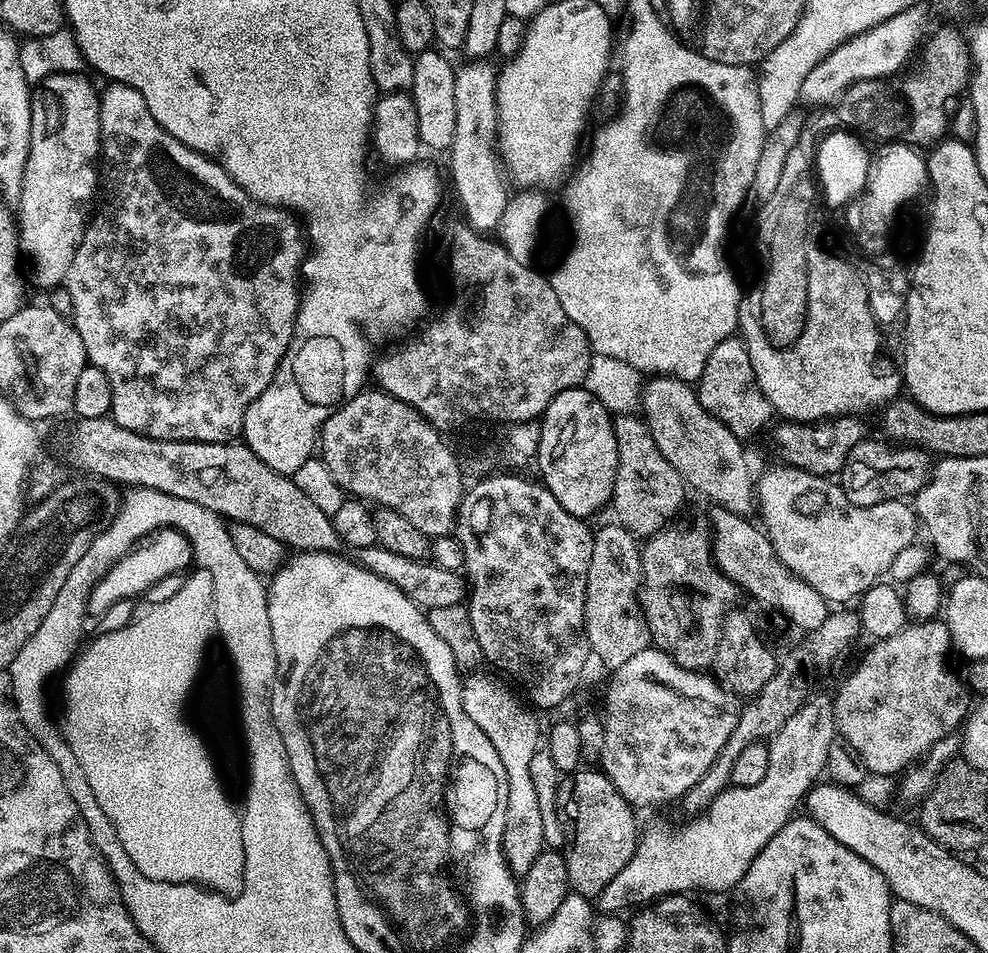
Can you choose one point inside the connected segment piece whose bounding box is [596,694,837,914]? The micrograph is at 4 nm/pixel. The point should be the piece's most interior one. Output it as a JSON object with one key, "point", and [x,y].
{"point":[711,853]}

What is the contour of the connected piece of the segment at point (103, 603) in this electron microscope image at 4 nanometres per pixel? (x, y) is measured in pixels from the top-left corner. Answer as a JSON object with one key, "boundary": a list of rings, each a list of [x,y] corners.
{"boundary":[[[159,529],[151,535],[151,538],[142,545],[134,548],[127,555],[123,556],[110,571],[103,576],[98,586],[91,591],[87,600],[88,616],[102,616],[106,610],[116,602],[136,596],[168,574],[172,574],[190,564],[192,560],[192,548],[188,539],[176,529]]]}

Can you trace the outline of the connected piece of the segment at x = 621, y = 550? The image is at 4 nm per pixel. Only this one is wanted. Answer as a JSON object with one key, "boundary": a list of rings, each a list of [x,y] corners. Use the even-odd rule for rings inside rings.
{"boundary":[[[615,522],[595,529],[592,537],[594,550],[590,558],[590,570],[586,578],[586,598],[584,599],[584,632],[588,635],[588,646],[608,670],[621,668],[634,654],[650,647],[648,623],[640,608],[641,545],[623,526]]]}

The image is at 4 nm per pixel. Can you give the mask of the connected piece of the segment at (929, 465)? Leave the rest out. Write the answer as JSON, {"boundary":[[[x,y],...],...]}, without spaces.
{"boundary":[[[869,438],[854,446],[854,450],[850,450],[850,458],[846,458],[838,473],[839,486],[846,498],[854,502],[854,506],[874,506],[887,500],[915,497],[932,475],[934,464],[925,449],[917,446],[893,446],[880,440]]]}

